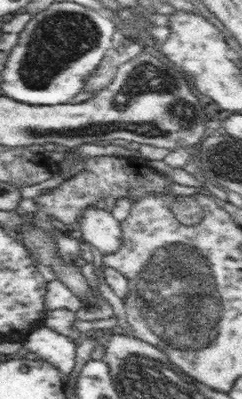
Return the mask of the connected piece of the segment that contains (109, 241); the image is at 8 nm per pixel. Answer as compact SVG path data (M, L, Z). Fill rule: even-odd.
M85 207L75 225L81 241L93 245L103 253L119 253L119 245L123 245L123 229L119 221L107 211L99 207Z

